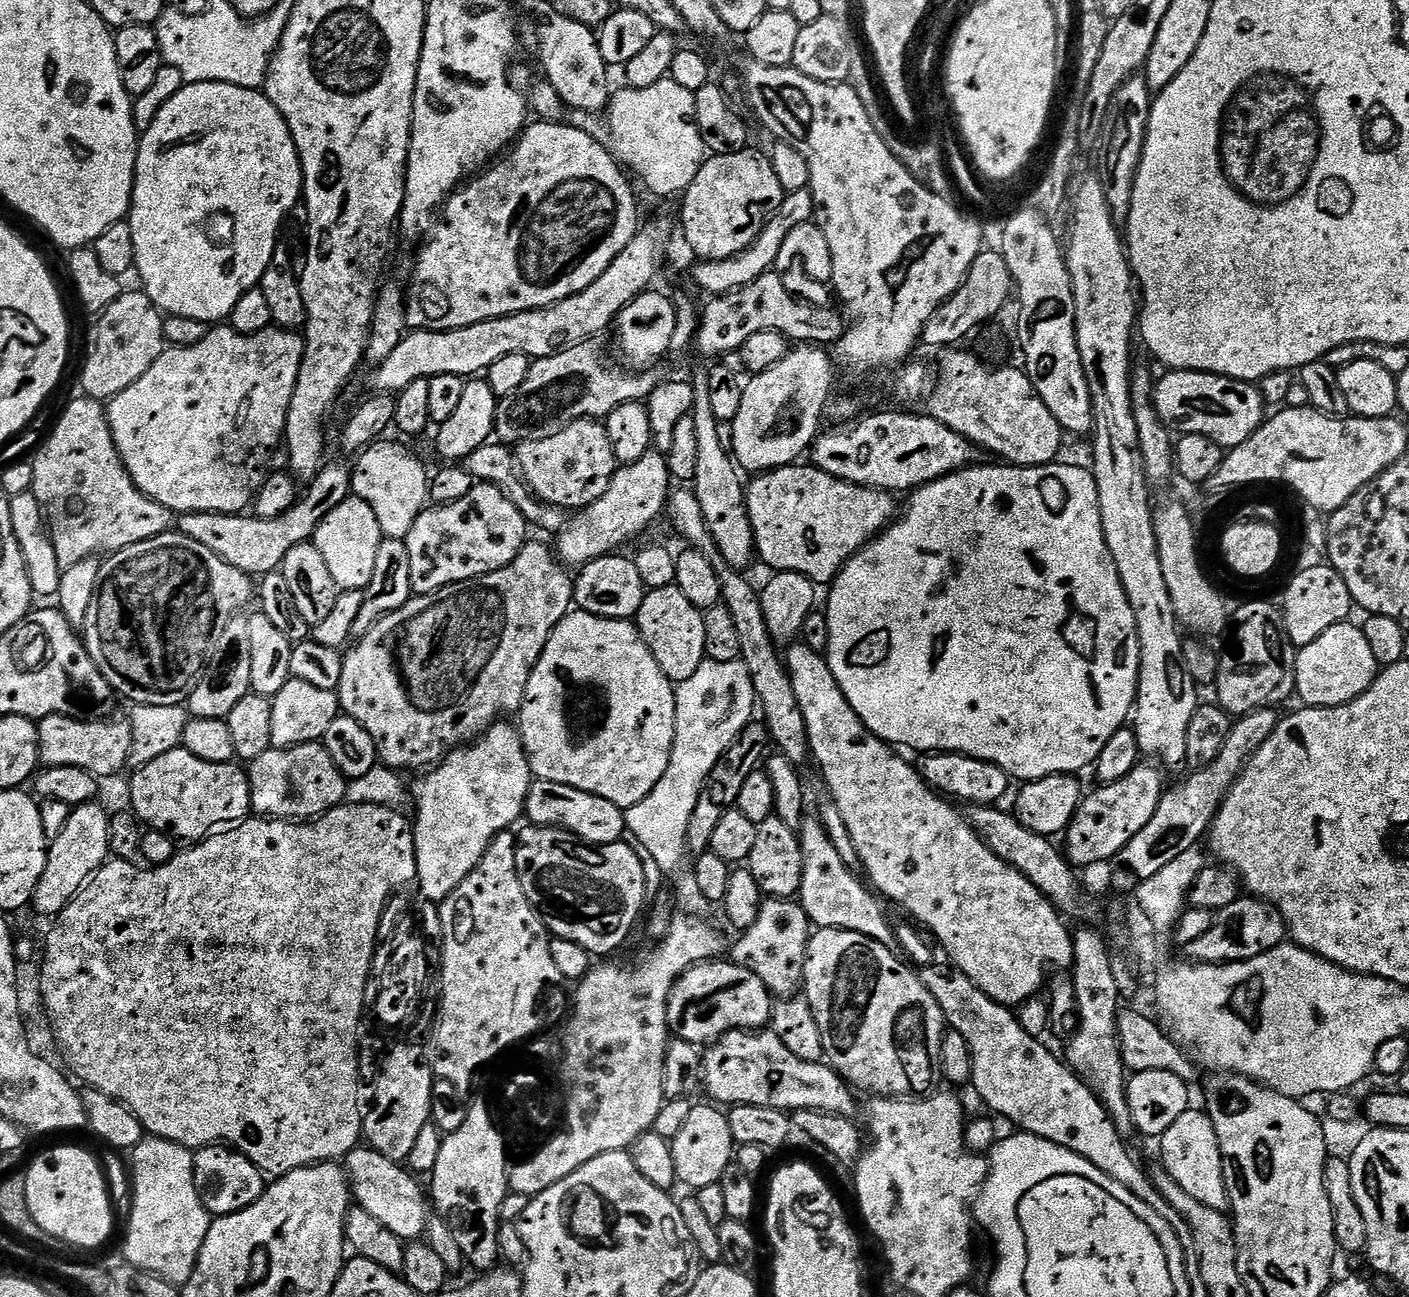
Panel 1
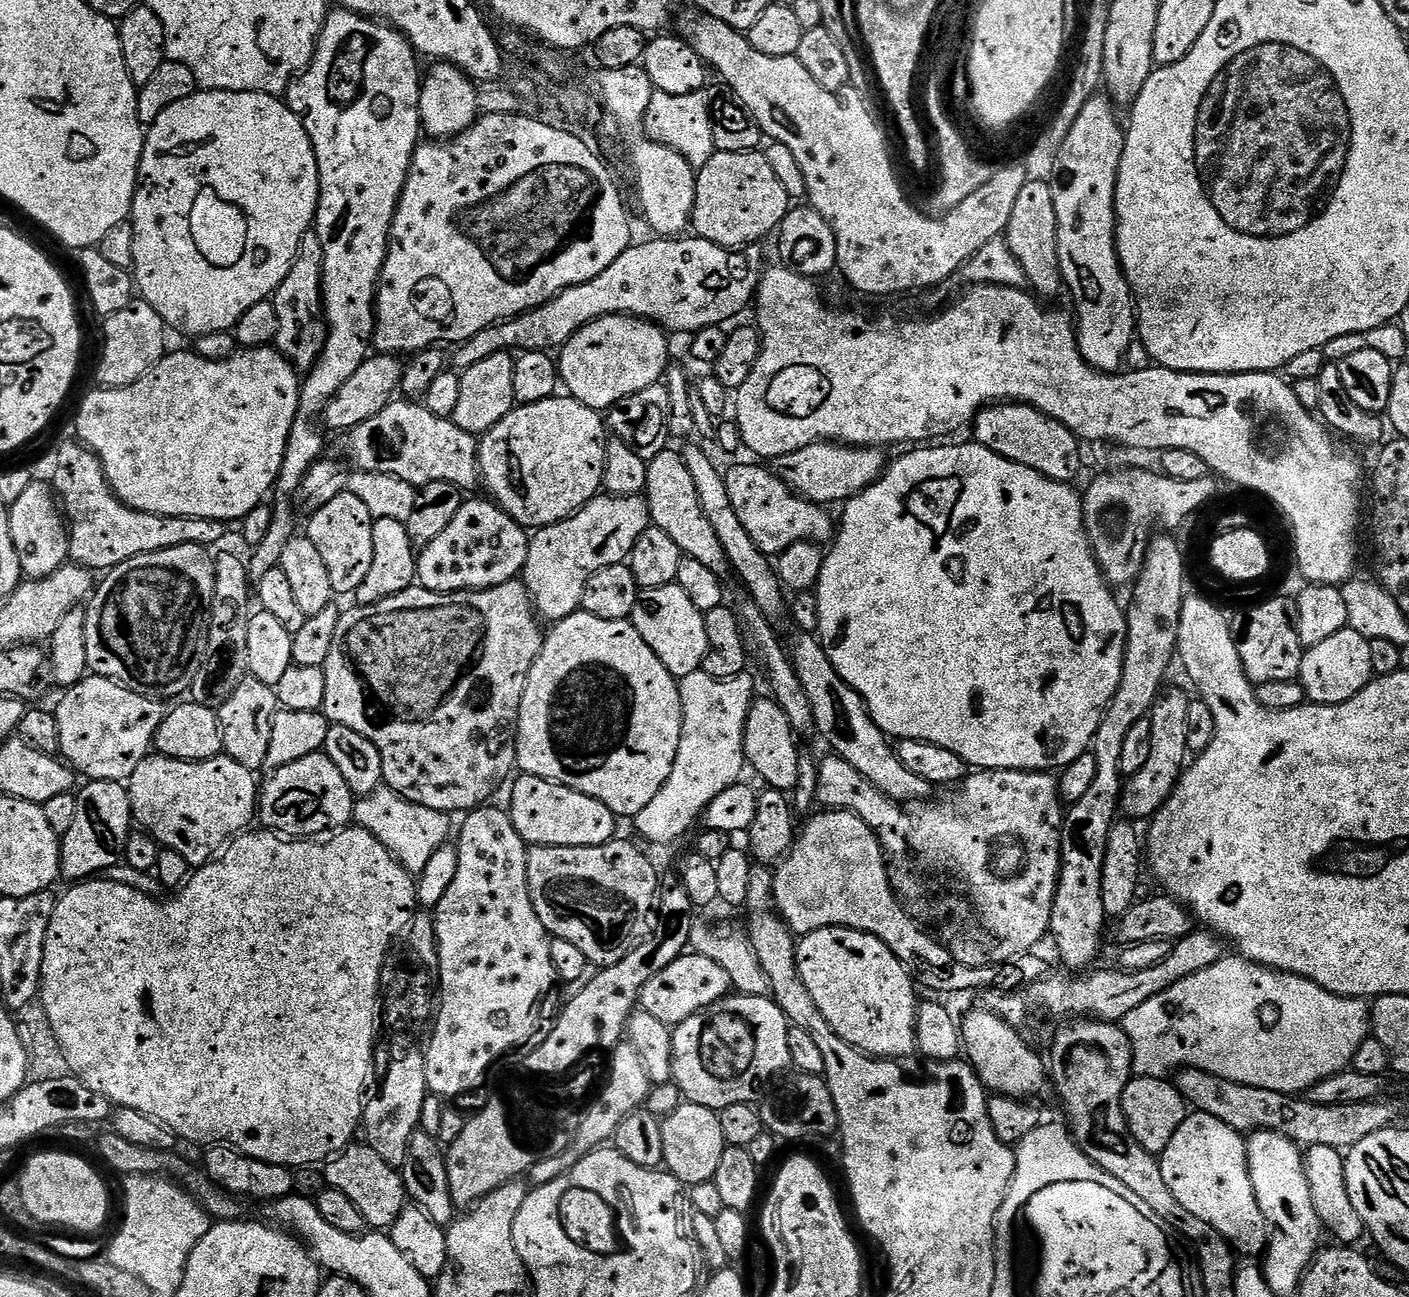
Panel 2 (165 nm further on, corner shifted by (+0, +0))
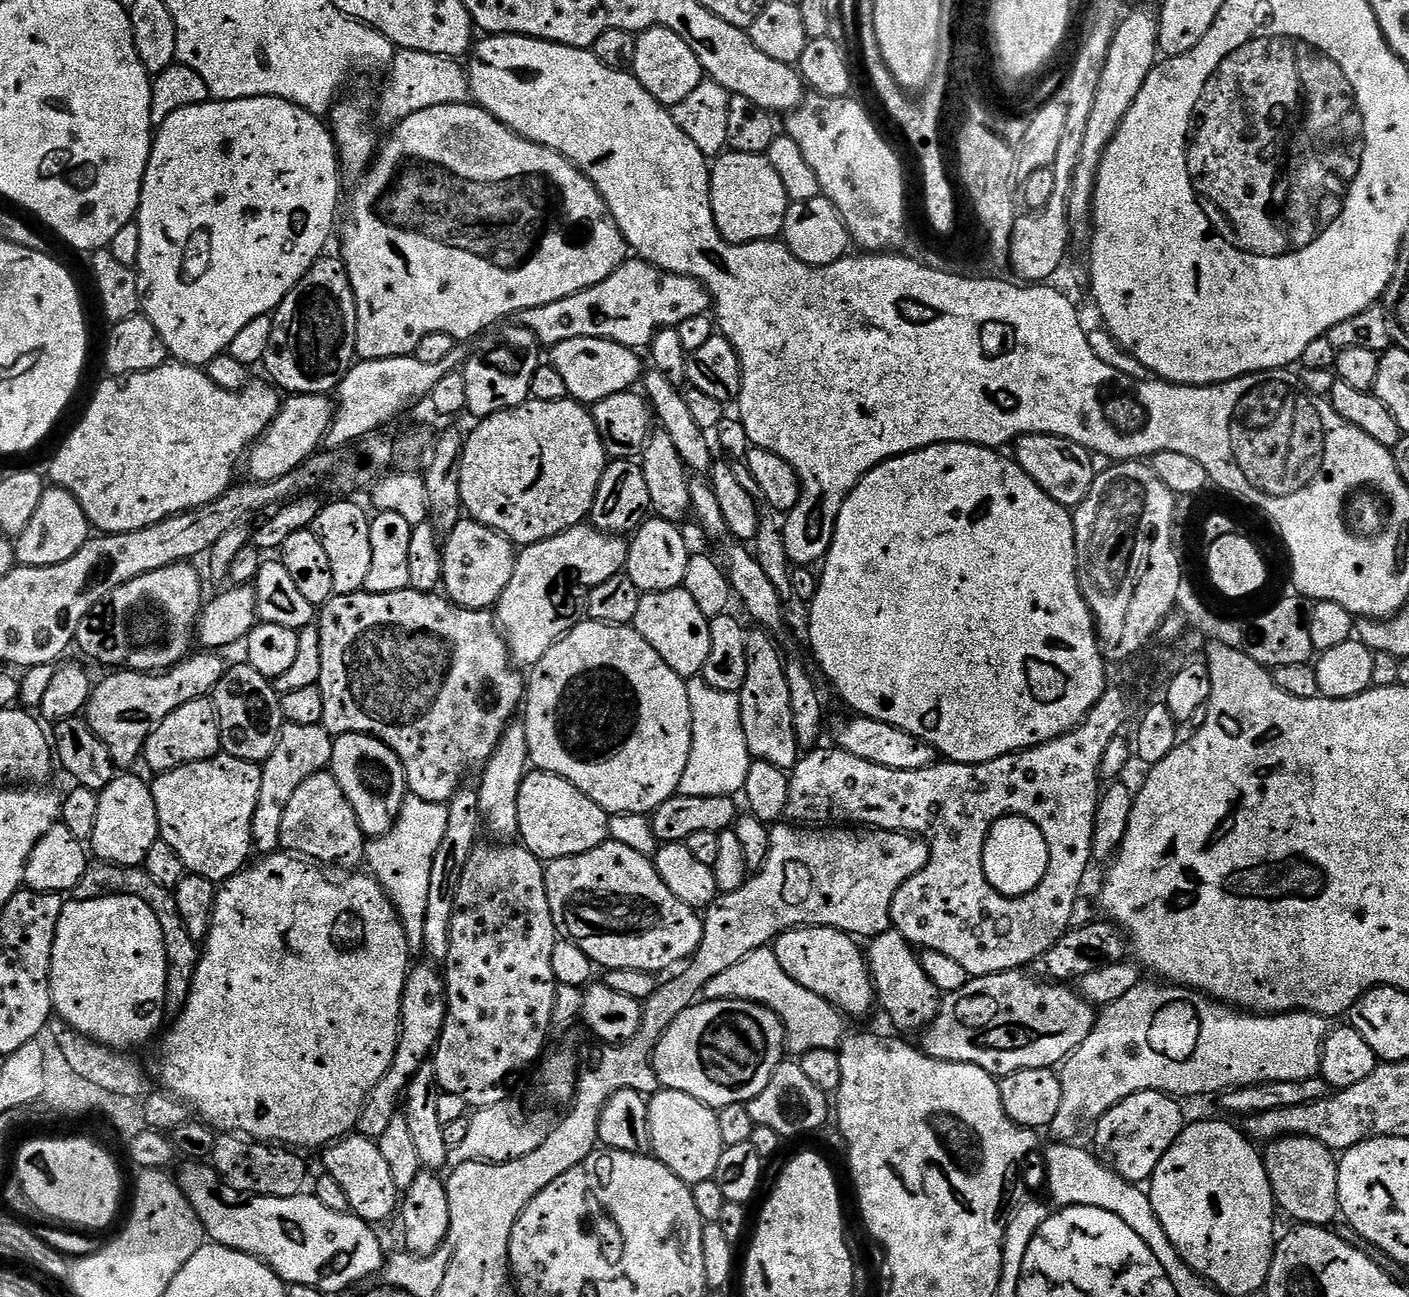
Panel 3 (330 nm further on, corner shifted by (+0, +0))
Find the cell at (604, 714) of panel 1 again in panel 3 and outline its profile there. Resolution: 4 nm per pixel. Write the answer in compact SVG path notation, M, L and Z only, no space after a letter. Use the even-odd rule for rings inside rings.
M585 619L583 622L574 625L564 637L557 642L553 648L546 650L546 654L538 663L532 665L530 675L526 680L526 699L522 704L522 723L526 730L526 742L528 743L528 758L533 769L542 772L552 772L556 776L566 778L586 798L590 798L602 810L611 815L638 814L648 816L656 811L662 802L669 800L671 796L677 795L682 782L682 774L686 770L686 762L690 758L690 746L692 745L692 715L690 714L690 694L685 677L674 674L666 662L642 638L642 634L636 632L635 627L623 624L603 624Z

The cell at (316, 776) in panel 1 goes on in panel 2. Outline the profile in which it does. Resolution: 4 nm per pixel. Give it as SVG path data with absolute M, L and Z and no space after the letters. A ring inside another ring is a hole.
M327 752L306 754L306 758L275 769L269 776L258 796L258 820L265 829L288 838L320 838L323 832L335 833L353 823L354 794Z

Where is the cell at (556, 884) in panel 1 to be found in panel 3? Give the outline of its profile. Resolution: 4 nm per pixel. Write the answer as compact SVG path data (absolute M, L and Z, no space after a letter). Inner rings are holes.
M609 838L594 850L586 850L586 854L547 861L544 877L557 933L574 942L582 954L592 959L593 965L600 967L601 964L601 969L661 974L667 968L675 969L681 962L691 960L702 942L704 922L701 913L686 906L686 902L678 902L678 898L670 894L666 882L658 878L655 863L638 854L638 850L622 846L622 842Z

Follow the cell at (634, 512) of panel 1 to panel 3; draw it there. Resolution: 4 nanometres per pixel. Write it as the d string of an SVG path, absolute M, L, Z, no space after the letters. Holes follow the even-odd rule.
M583 523L554 538L519 549L514 574L494 606L496 622L508 643L513 665L531 669L544 657L546 650L553 648L574 625L585 619L586 608L581 601L594 586L602 586L606 578L614 578L625 571L628 546L629 541L623 535L600 532Z

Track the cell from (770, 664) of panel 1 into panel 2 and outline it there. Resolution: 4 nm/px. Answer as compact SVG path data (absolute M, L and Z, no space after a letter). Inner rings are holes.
M666 450L648 461L646 499L651 523L662 530L662 534L670 534L674 546L678 546L684 556L694 558L694 562L702 562L702 566L714 570L718 577L727 577L730 569L726 550L722 550L722 542L718 542L714 526L710 526L706 514L702 514L702 502L698 502L698 490L694 486L694 478L690 478L690 470L686 470L683 455L672 451Z

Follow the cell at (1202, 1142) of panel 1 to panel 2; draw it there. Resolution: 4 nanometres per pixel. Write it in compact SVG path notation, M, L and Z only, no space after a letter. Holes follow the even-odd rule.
M1193 1111L1174 1130L1170 1146L1159 1153L1158 1159L1162 1178L1166 1178L1166 1186L1170 1186L1174 1198L1190 1214L1202 1218L1202 1222L1210 1222L1241 1257L1256 1258L1267 1249L1270 1225L1254 1194L1254 1182L1250 1182L1248 1145L1241 1133L1226 1126L1226 1122L1218 1122L1218 1118L1210 1118L1210 1114Z

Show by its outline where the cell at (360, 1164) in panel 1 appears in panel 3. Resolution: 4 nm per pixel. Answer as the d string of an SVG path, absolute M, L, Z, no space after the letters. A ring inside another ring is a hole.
M349 1134L344 1139L337 1140L335 1144L327 1145L323 1149L322 1155L324 1155L323 1171L332 1176L334 1182L338 1182L338 1186L342 1186L351 1215L358 1217L359 1220L365 1220L367 1224L373 1226L380 1226L383 1220L388 1220L391 1216L393 1219L397 1215L402 1192L401 1189L394 1186L394 1178L390 1175L390 1165L386 1162L386 1158L382 1158L382 1150L375 1139L368 1139L359 1134Z

